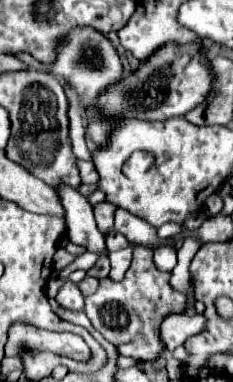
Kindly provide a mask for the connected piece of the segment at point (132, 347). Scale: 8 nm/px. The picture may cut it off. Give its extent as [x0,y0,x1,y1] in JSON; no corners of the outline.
[84,245,186,361]

